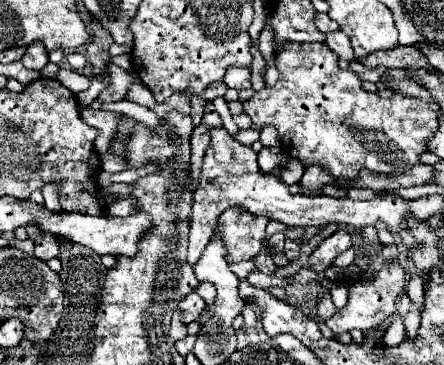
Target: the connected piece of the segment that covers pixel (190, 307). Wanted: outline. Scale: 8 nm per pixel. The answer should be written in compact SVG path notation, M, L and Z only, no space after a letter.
M191 292L189 296L185 296L181 302L179 302L179 312L183 316L183 322L185 324L191 324L193 320L197 320L197 316L201 314L201 310L205 308L206 303L199 294Z

